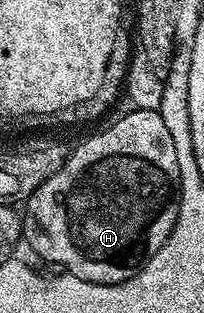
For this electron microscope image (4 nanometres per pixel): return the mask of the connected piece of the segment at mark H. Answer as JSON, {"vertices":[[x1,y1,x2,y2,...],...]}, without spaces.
{"vertices":[[128,109,121,119,116,119,105,131,100,131,97,135,92,135,89,139,84,139,75,148,69,150,68,159,23,204,22,207,22,239,26,244,32,246,32,251,36,255,41,255,48,263,57,263,57,268,63,269,67,274,74,275,78,279,85,279,91,283,121,283,134,273,138,273,144,263,172,236,172,230,176,228,176,218,178,217,178,205,180,204,180,170,178,169,178,153,174,153,174,137,170,137,170,129,166,129,166,121,162,121,159,110,140,111]]}

